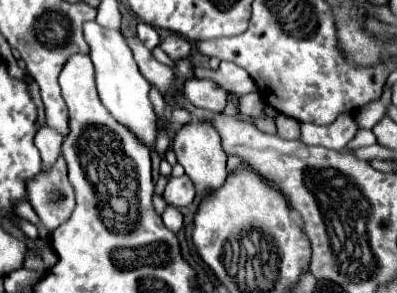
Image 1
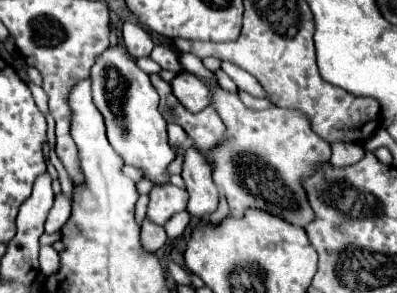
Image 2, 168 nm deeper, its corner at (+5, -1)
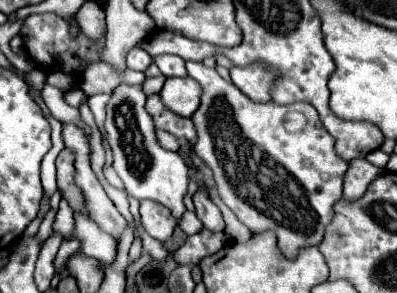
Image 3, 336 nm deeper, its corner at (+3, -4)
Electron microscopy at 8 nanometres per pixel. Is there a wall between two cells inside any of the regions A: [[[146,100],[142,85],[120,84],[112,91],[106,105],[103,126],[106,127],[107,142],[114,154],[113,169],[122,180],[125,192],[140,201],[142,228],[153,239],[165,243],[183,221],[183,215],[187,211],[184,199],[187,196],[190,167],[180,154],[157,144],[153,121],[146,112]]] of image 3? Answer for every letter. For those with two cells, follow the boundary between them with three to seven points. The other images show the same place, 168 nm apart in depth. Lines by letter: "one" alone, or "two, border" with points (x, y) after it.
A: two, border (140, 201), (142, 199), (152, 199), (160, 203), (178, 223)

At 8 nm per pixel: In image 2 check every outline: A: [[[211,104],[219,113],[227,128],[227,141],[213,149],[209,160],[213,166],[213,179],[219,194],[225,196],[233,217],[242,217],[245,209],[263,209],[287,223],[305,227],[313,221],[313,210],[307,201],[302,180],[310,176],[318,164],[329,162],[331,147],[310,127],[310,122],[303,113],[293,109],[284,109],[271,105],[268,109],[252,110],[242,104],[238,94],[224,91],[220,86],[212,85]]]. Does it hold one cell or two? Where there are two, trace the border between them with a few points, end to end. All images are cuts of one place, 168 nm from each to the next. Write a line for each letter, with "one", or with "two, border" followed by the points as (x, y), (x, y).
A: one

